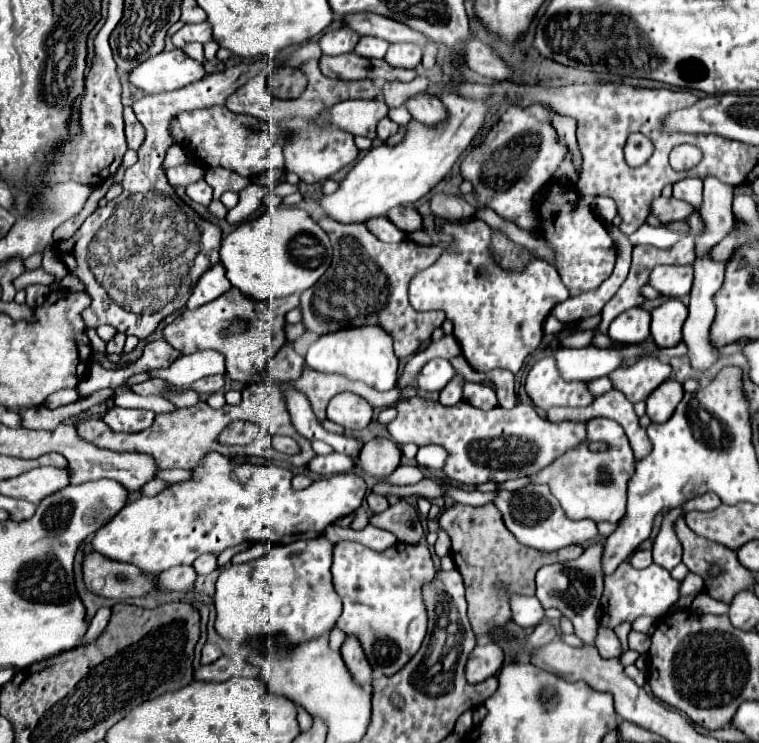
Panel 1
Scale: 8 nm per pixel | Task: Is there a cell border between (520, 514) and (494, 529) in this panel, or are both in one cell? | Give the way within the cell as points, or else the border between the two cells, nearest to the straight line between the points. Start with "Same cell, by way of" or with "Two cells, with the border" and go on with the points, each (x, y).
Two cells, with the border (494, 503), (501, 511), (507, 530), (521, 544), (529, 548), (550, 552), (570, 545), (584, 546)

